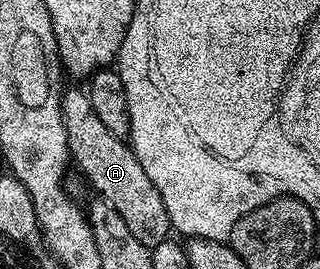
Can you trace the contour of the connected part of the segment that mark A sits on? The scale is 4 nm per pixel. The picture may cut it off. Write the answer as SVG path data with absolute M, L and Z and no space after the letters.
M70 90L60 98L62 103L62 119L64 128L68 132L68 148L75 167L82 169L84 177L90 181L90 186L95 190L101 201L108 203L128 224L128 229L140 244L155 247L159 242L167 241L172 227L168 220L168 212L164 208L164 200L160 200L160 192L156 192L156 184L148 180L148 172L140 168L140 160L136 160L134 151L123 139L112 136L100 116L92 112L87 91Z

